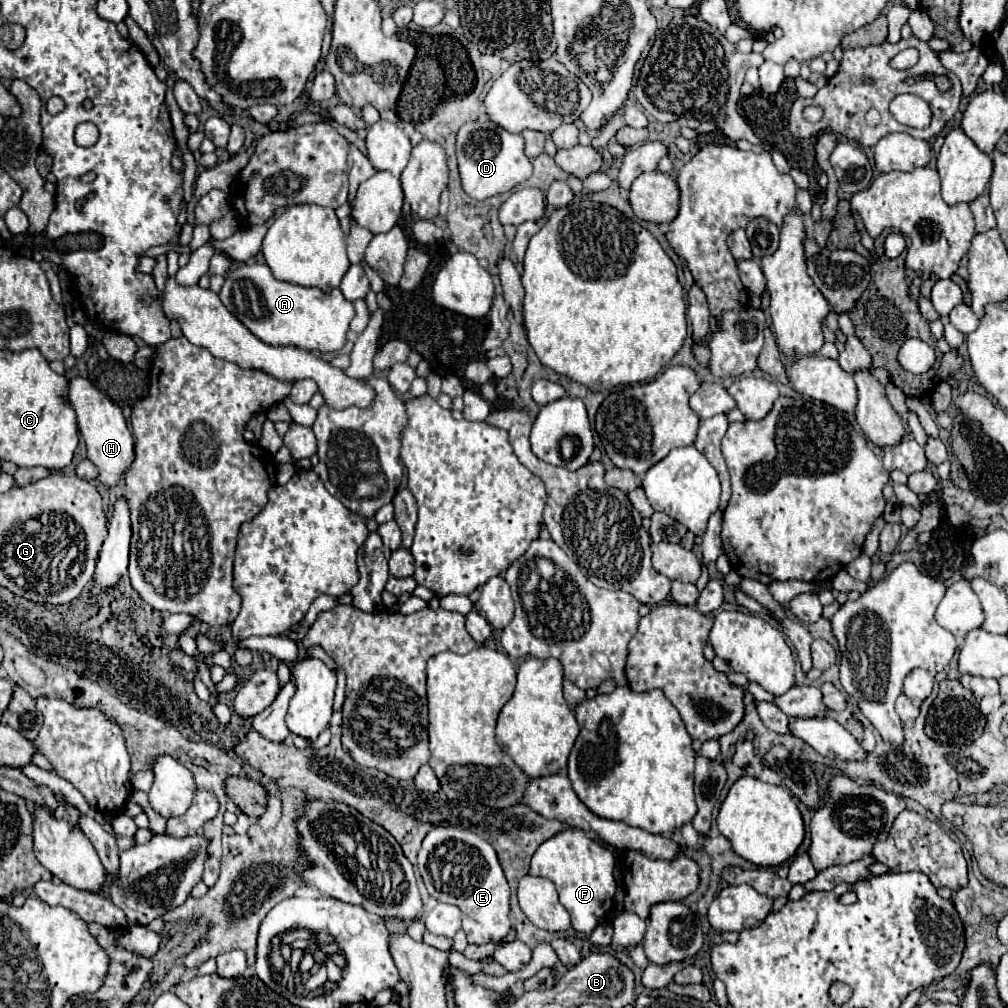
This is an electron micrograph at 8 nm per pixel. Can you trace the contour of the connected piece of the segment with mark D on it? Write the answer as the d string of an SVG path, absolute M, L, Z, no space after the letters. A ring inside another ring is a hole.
M491 120L467 122L457 134L457 160L463 190L473 200L487 200L491 196L513 190L517 184L529 180L533 174L531 160L523 154L523 136L511 134Z

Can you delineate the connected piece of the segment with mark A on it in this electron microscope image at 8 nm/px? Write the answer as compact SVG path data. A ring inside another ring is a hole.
M239 264L219 290L219 300L229 312L249 328L261 342L271 346L297 346L313 352L337 352L345 344L349 322L355 316L353 304L343 298L335 288L331 294L323 294L319 288L305 288L277 280L267 264Z

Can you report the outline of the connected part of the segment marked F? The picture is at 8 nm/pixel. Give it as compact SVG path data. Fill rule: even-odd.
M567 830L537 848L531 860L529 874L549 878L559 892L561 904L571 916L573 930L591 934L599 924L605 922L605 918L609 918L613 910L613 896L617 890L613 868L615 860L607 846L587 838L581 830Z

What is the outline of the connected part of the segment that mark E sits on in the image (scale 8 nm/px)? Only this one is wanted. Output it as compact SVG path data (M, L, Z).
M435 826L423 840L417 856L417 866L427 886L427 892L445 904L453 904L463 912L463 930L469 944L501 944L511 932L509 918L509 884L499 866L493 846L475 832Z

